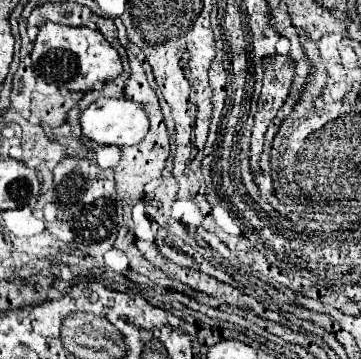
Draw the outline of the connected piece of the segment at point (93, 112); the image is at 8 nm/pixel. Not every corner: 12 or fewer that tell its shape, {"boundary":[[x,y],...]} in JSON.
{"boundary":[[98,97],[82,111],[88,139],[130,147],[150,129],[126,97]]}

